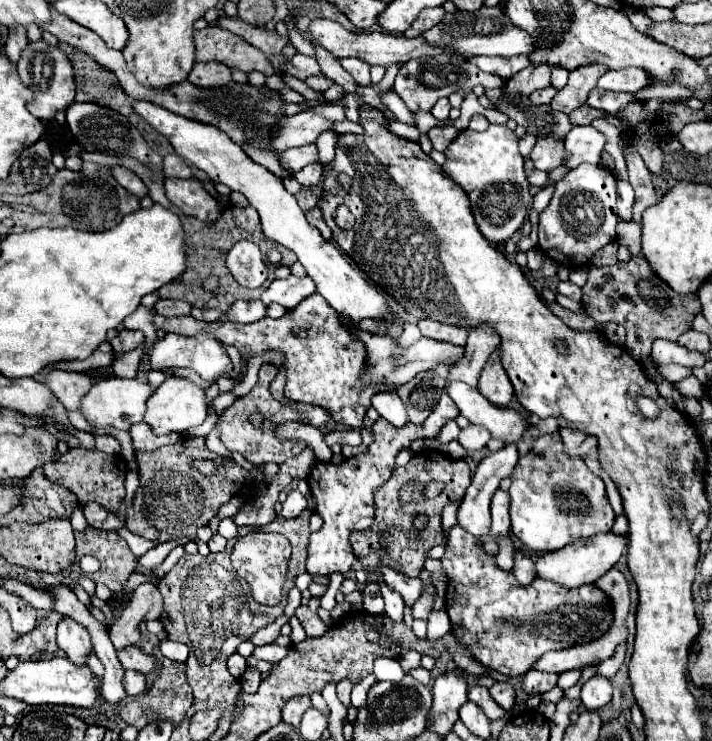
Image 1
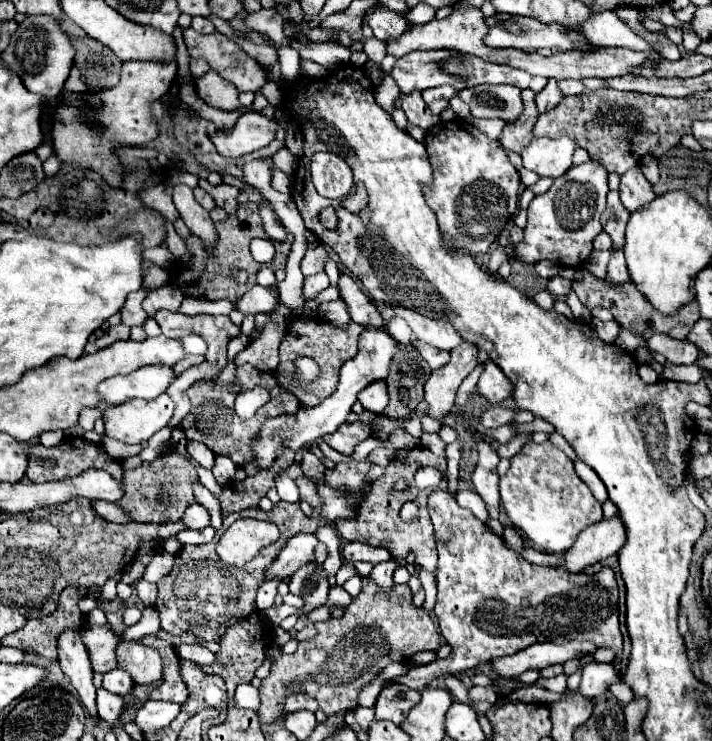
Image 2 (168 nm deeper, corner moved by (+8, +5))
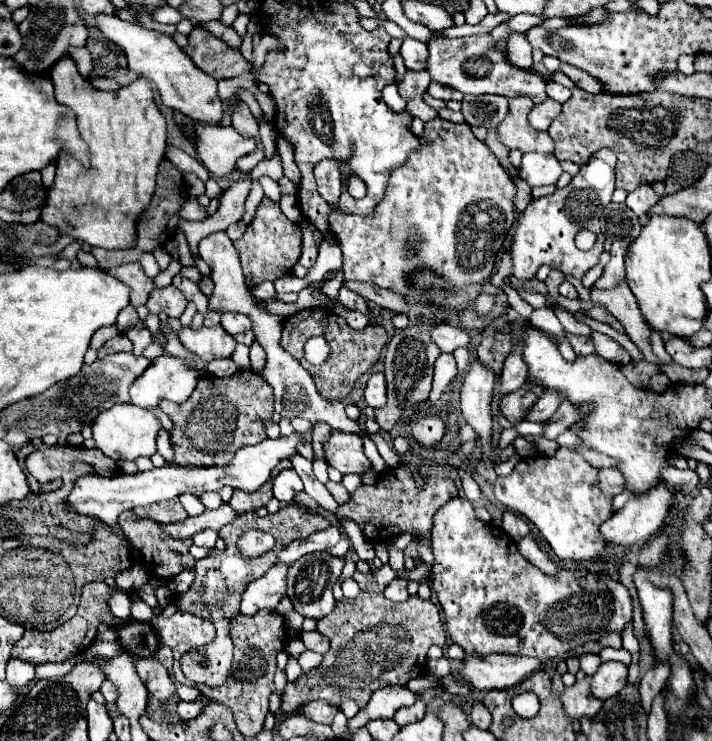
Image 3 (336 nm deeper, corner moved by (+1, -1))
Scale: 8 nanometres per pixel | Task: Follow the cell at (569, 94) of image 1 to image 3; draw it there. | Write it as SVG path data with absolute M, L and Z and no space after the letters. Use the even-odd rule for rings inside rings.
M547 98L545 102L537 104L531 114L529 114L529 122L533 128L539 128L539 130L547 130L551 120L557 118L561 114L561 104L555 102L553 98Z

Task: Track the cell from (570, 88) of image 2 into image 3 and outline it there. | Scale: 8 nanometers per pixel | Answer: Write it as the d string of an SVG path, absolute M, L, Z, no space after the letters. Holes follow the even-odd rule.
M547 82L547 96L563 104L563 102L569 100L571 94L569 94L569 88L565 88L565 86L557 84L557 82Z

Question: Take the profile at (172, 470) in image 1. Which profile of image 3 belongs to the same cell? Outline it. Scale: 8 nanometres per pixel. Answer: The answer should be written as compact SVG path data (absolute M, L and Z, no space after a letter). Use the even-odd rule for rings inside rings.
M177 498L173 500L165 500L165 502L157 502L153 506L143 506L143 508L135 508L133 510L139 518L149 518L155 520L159 524L167 524L167 522L183 522L187 518L187 512L183 510L181 502Z

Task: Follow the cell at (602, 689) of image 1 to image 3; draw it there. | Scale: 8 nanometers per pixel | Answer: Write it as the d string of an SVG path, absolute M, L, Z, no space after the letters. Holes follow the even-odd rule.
M605 662L599 666L591 680L591 694L599 700L607 700L627 684L627 666L621 662Z

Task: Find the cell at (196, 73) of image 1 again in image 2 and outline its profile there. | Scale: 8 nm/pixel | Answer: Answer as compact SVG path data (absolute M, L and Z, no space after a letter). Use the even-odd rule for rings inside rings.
M210 70L202 78L196 78L196 94L206 104L220 108L224 112L234 112L234 110L242 108L242 104L238 100L236 86L232 86L232 82L220 78L214 70Z

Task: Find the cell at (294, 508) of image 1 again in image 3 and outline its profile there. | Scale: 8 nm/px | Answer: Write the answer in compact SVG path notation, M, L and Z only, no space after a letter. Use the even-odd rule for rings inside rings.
M283 470L279 476L273 478L273 494L277 500L289 504L303 490L303 482L293 470Z

